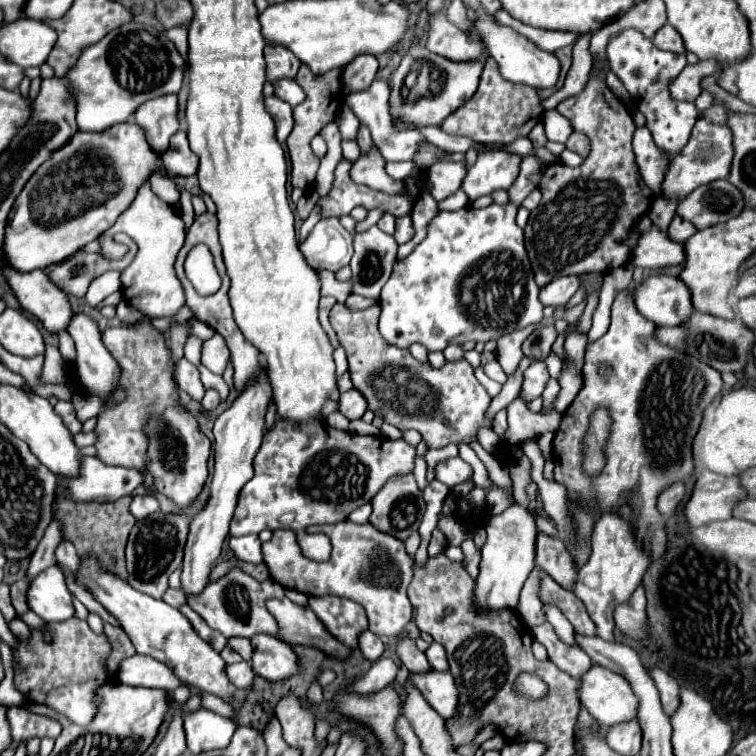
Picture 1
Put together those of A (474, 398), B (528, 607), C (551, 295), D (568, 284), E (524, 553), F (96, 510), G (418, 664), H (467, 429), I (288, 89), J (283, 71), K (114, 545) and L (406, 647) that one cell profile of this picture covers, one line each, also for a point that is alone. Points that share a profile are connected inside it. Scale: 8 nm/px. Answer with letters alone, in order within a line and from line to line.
A H
B
C D
E
F K
G L
I
J

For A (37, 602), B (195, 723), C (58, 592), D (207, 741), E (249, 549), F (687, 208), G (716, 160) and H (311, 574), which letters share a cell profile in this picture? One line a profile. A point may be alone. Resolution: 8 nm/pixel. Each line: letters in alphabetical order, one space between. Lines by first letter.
A C
B D
E
F
G
H

